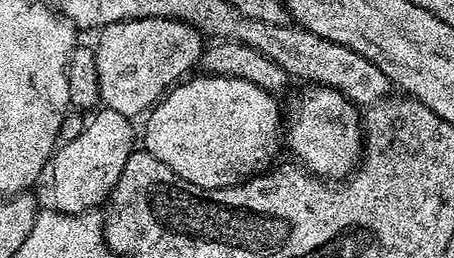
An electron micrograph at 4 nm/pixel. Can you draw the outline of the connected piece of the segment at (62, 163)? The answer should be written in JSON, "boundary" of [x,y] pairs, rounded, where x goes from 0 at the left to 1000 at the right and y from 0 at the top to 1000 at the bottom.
{"boundary":[[[242,419],[216,422],[165,535],[141,547],[121,585],[108,643],[115,791],[128,818],[170,833],[203,818],[238,771],[240,744],[295,585],[293,496],[286,453]]]}

